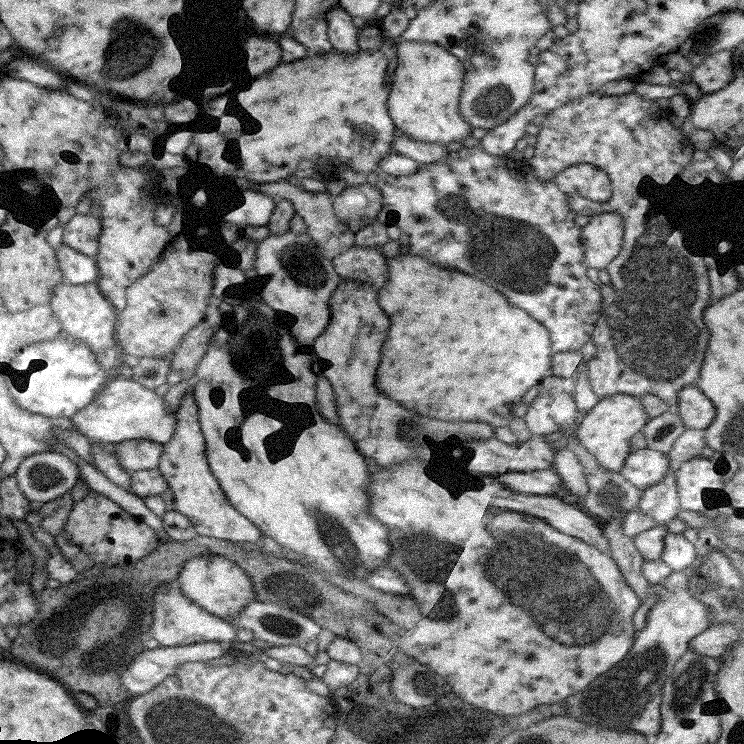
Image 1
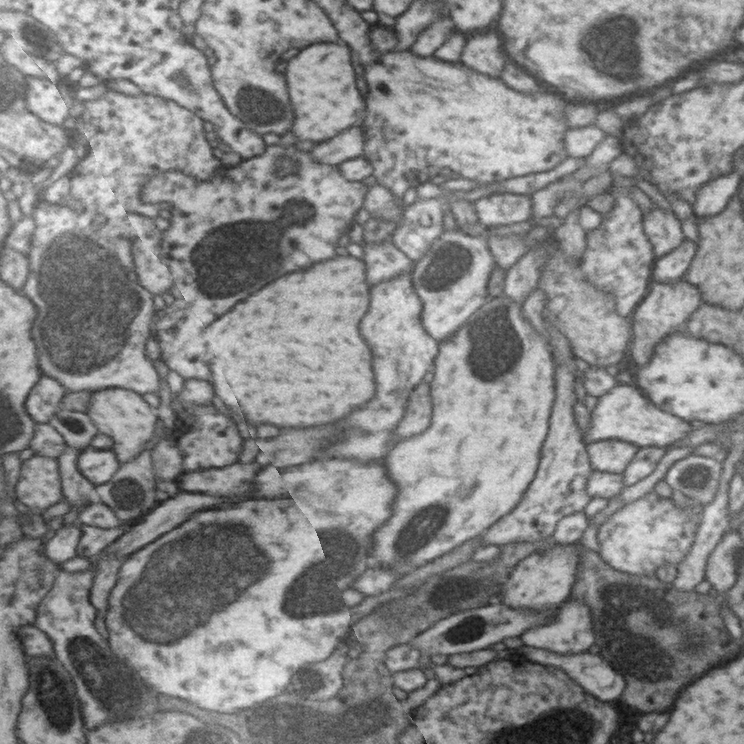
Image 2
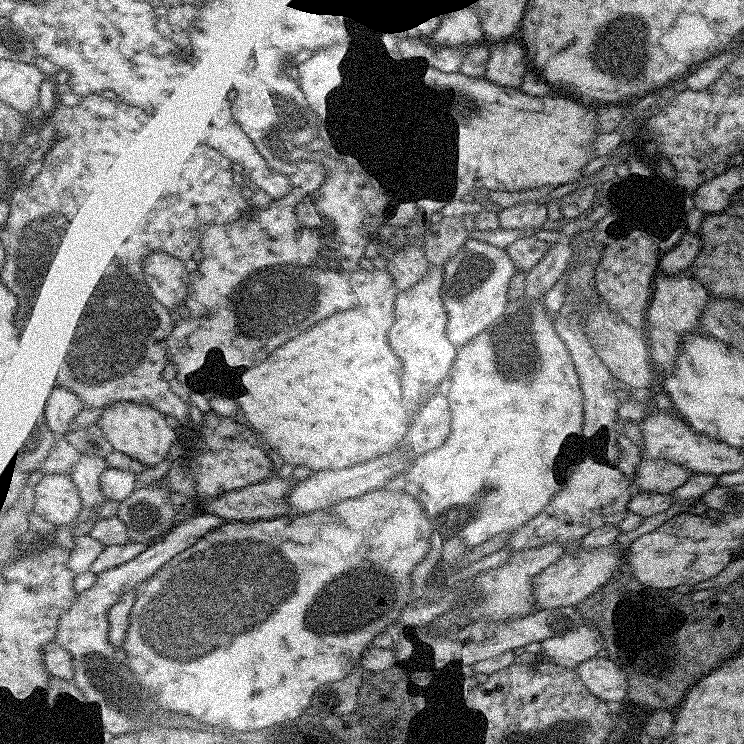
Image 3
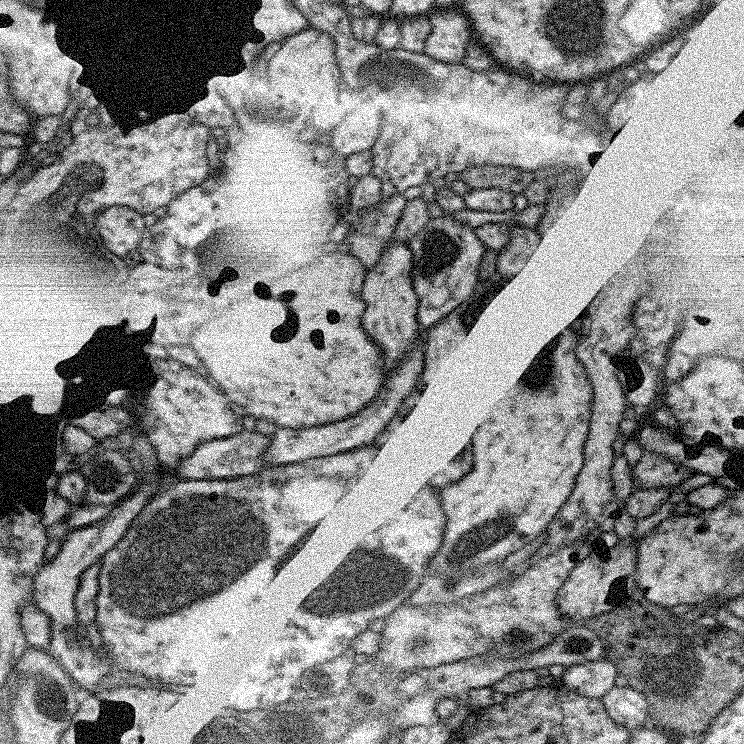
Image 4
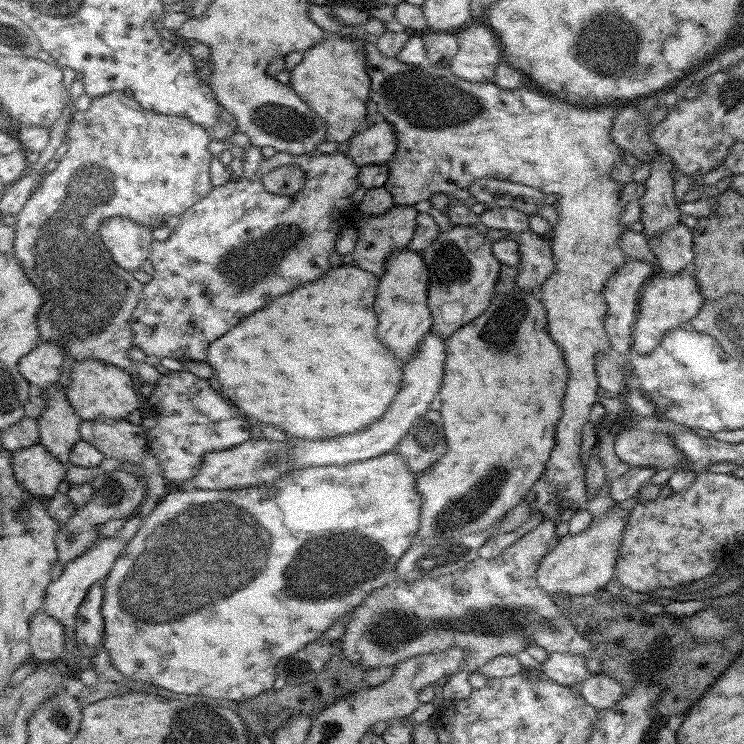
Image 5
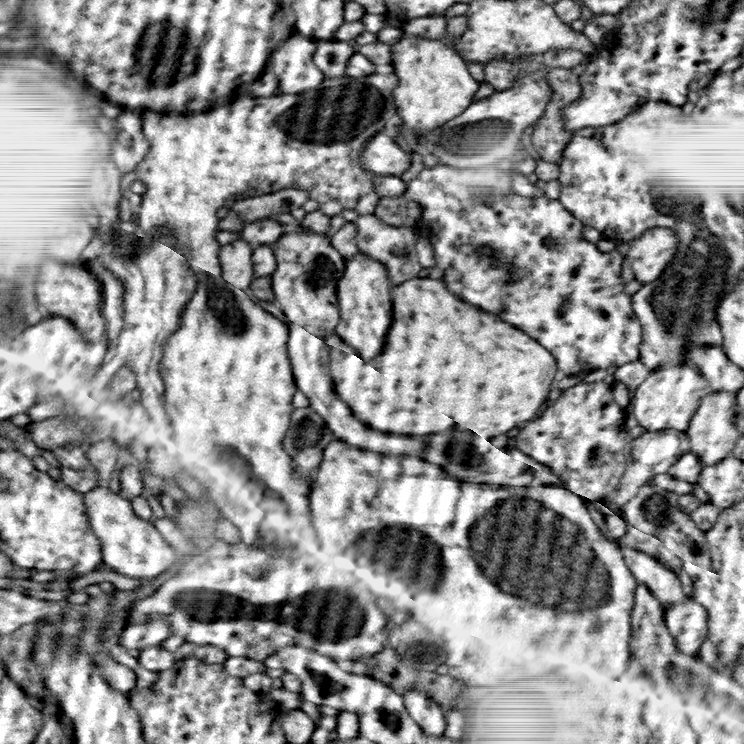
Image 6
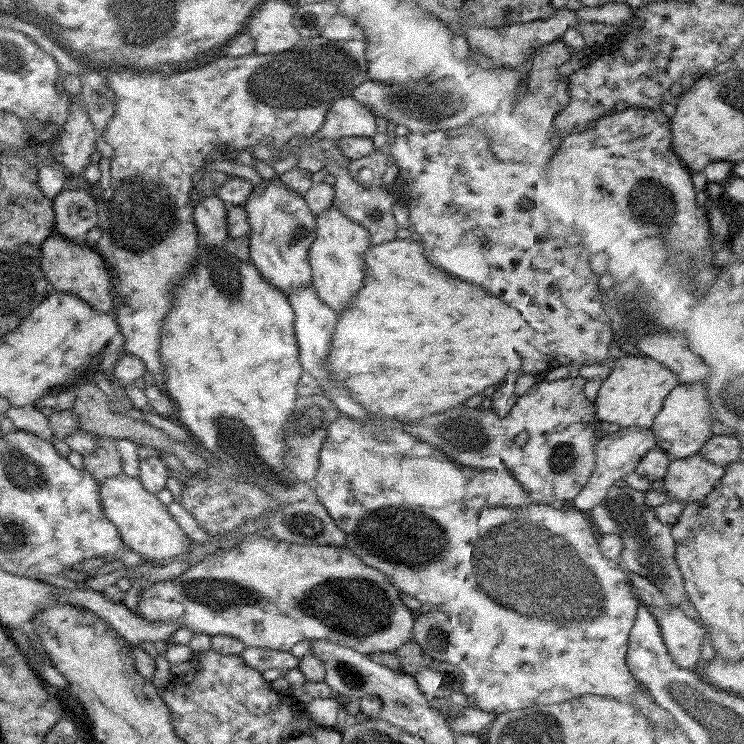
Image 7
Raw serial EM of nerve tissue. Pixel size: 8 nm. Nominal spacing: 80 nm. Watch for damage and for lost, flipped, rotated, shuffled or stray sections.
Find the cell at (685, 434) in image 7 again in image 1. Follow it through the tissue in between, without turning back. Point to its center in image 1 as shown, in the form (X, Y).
(659, 501)

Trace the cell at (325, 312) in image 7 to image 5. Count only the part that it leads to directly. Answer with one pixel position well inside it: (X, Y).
(426, 374)

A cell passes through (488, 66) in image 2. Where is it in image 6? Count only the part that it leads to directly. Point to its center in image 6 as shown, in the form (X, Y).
(293, 63)

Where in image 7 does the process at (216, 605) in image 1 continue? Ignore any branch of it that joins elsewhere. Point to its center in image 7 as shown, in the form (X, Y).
(147, 528)

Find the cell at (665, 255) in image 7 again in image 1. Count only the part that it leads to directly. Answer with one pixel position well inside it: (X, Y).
(600, 241)

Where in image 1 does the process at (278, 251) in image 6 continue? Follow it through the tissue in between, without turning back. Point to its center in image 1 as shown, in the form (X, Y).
(295, 282)

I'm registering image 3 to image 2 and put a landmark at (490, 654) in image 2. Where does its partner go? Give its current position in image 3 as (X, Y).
(504, 659)

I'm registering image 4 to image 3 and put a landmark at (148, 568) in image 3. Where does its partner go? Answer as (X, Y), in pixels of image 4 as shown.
(114, 527)

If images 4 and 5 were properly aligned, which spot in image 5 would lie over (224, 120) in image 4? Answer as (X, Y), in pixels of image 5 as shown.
(228, 129)

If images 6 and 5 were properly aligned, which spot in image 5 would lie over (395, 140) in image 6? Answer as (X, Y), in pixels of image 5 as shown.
(372, 127)

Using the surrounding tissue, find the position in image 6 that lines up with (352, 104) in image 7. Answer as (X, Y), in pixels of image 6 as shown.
(378, 141)

